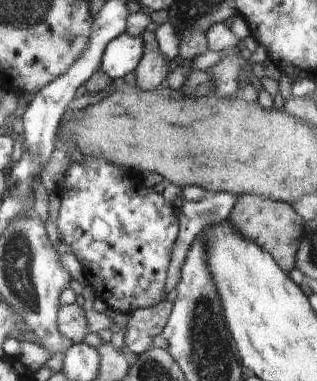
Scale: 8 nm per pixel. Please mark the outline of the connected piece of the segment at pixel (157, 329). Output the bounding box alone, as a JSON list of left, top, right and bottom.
[124,300,173,355]

